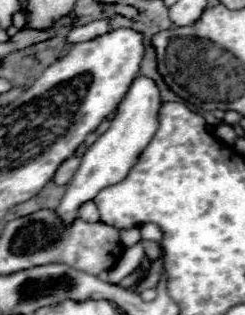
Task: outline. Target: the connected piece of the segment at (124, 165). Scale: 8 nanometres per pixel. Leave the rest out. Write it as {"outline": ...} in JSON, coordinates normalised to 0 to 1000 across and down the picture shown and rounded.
{"outline":[[[588,238],[555,244],[531,289],[498,314],[498,333],[482,340],[482,359],[457,378],[449,410],[416,435],[400,435],[400,448],[343,486],[310,556],[269,594],[269,613],[229,663],[261,714],[294,714],[294,702],[318,689],[318,663],[343,644],[376,638],[416,600],[490,581],[522,556],[522,543],[555,524],[563,498],[580,492],[580,479],[596,473],[596,460],[612,454],[612,441],[645,410],[653,333],[661,333],[661,314],[653,314],[645,270],[612,244],[588,244]]]}

